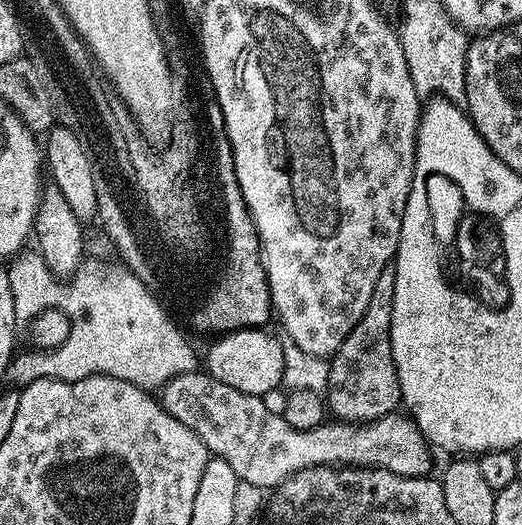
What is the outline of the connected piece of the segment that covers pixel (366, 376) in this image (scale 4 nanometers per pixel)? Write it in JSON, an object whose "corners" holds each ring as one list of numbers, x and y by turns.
{"corners":[[390,264,379,272,375,292,367,312,351,328,347,340,334,352,329,362,327,410,334,419,360,424,392,414,402,405,395,356,391,352,391,308,395,304,395,268]]}

